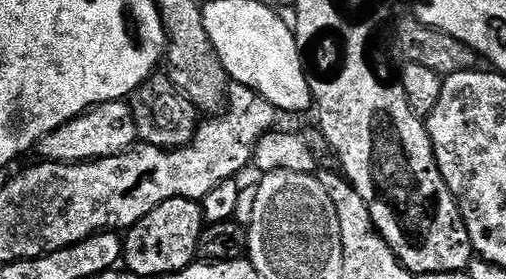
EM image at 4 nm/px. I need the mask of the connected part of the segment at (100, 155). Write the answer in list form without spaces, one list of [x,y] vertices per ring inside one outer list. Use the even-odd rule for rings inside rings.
[[[126,100],[110,101],[79,114],[72,121],[57,127],[57,131],[49,131],[49,135],[40,139],[37,153],[40,153],[38,156],[45,161],[56,161],[62,165],[80,165],[83,161],[96,161],[118,153],[126,153],[136,144],[138,136],[137,123],[133,119],[130,104]]]

